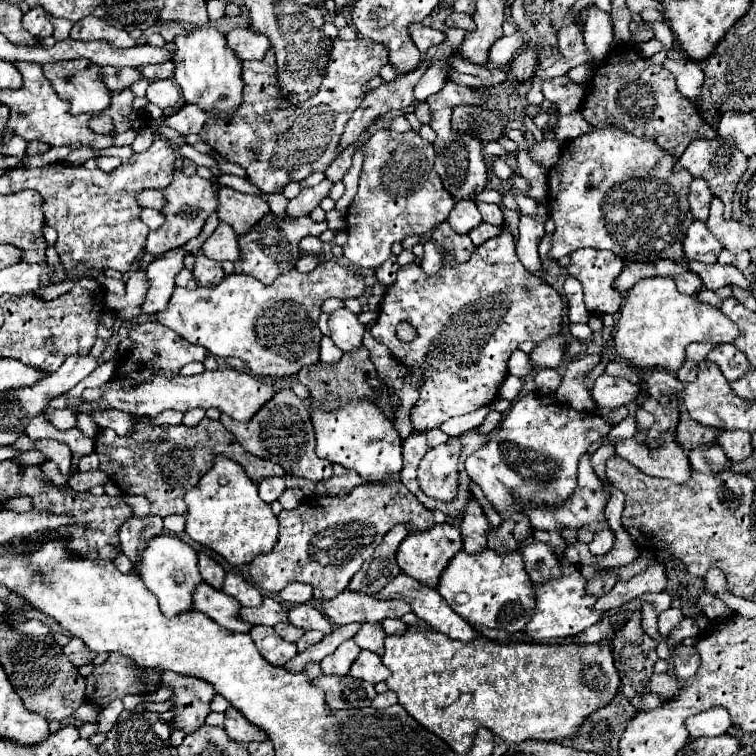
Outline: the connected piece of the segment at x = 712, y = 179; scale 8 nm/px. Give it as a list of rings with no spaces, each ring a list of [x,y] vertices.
[[[716,137],[712,141],[690,143],[688,149],[682,153],[682,157],[674,165],[674,171],[678,171],[678,169],[686,169],[692,177],[706,179],[712,195],[724,203],[724,219],[732,217],[732,197],[734,197],[740,177],[746,171],[746,157],[738,151],[738,147],[734,147],[734,143],[730,143],[730,139]]]

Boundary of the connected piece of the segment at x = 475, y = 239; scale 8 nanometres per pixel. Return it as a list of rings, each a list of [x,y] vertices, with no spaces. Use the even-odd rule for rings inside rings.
[[[482,223],[482,225],[478,225],[472,233],[470,233],[470,239],[472,239],[472,243],[478,247],[478,245],[482,245],[484,241],[488,241],[488,239],[492,239],[494,235],[500,235],[500,227],[490,227],[488,223]]]

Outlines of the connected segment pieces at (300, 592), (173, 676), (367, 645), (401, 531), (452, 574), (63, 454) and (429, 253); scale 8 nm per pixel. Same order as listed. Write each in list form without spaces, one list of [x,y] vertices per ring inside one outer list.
[[[288,583],[282,591],[280,591],[280,599],[290,603],[290,605],[302,605],[308,603],[312,599],[312,591],[310,585],[306,583]]]
[[[164,673],[166,679],[162,683],[168,683],[174,687],[174,695],[172,695],[172,701],[174,701],[174,721],[172,721],[172,727],[176,729],[182,729],[186,733],[194,733],[198,727],[204,725],[204,719],[206,715],[210,713],[210,701],[214,697],[214,687],[202,679],[196,679],[196,677],[184,677],[184,675],[178,675],[178,673]]]
[[[364,623],[358,631],[358,635],[354,637],[354,641],[360,649],[368,649],[376,655],[382,655],[384,653],[384,637],[386,637],[386,633],[380,623]]]
[[[394,527],[394,531],[390,531],[390,535],[386,535],[386,539],[376,547],[374,555],[354,575],[348,585],[350,591],[362,595],[376,595],[378,591],[382,591],[386,583],[400,573],[400,567],[396,563],[396,551],[406,537],[406,527]]]
[[[492,549],[476,555],[460,551],[442,573],[438,593],[470,625],[504,629],[508,633],[526,629],[536,607],[534,585],[524,569],[524,559],[518,551],[512,551],[508,555],[498,555]]]
[[[40,439],[34,443],[34,449],[42,451],[50,461],[54,461],[62,473],[72,473],[70,471],[72,453],[70,453],[68,445],[60,443],[60,441],[52,441],[52,439]]]
[[[426,241],[422,243],[424,245],[424,257],[422,257],[422,269],[426,275],[436,275],[438,269],[442,267],[442,261],[440,261],[440,251],[438,247],[434,247],[434,241]]]

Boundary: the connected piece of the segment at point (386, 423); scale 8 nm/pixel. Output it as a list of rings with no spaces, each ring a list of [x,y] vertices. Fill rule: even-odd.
[[[358,401],[332,413],[312,411],[312,425],[316,431],[316,453],[320,459],[328,459],[356,471],[368,483],[380,483],[402,471],[402,439],[392,421],[374,403]]]

